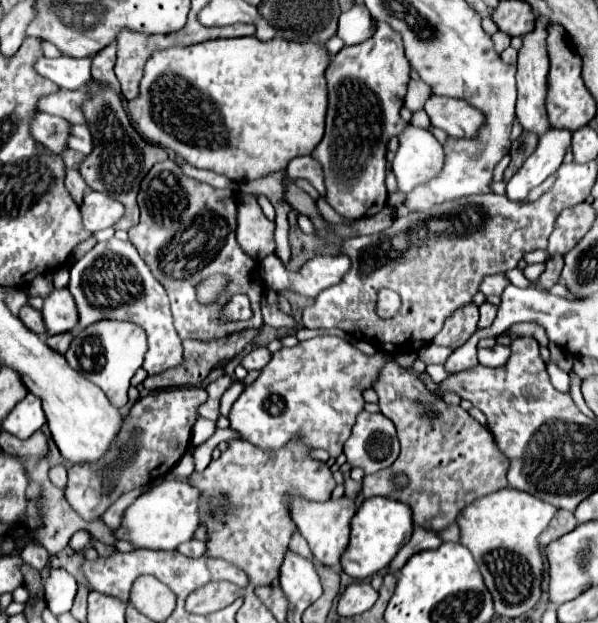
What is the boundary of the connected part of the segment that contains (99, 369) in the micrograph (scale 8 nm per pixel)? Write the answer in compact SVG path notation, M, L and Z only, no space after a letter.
M101 321L101 325L89 325L89 329L79 331L79 335L71 341L69 351L65 353L67 363L81 371L85 379L99 385L109 401L117 407L127 405L127 391L129 381L135 375L135 371L143 363L143 355L147 349L145 331L137 325L129 325L125 321Z

